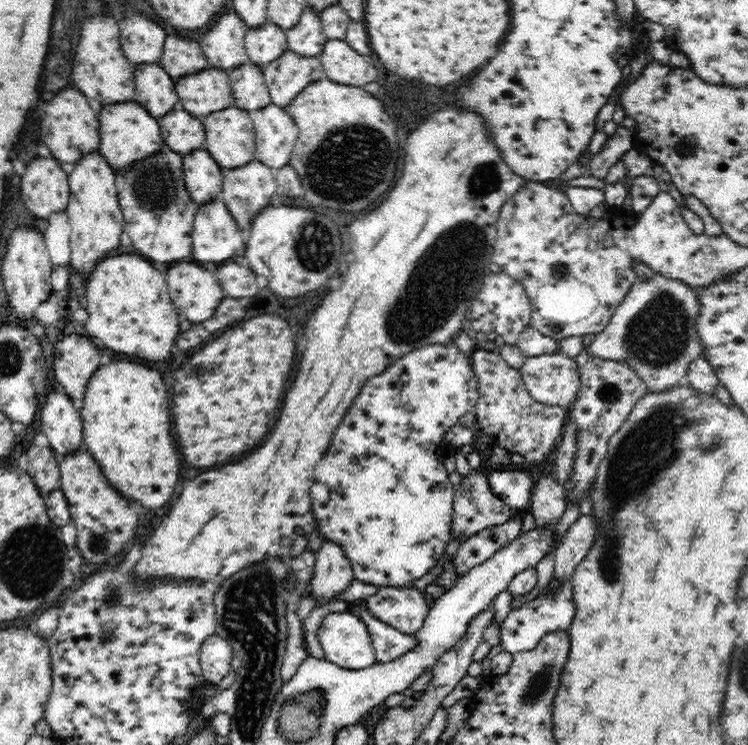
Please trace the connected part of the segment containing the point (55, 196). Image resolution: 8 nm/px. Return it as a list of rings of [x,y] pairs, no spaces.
[[[36,156],[22,176],[22,200],[36,218],[46,218],[65,210],[69,201],[69,182],[62,163],[52,156]]]

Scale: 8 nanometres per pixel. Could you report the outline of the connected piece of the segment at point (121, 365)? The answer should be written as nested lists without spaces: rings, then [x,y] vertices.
[[[118,358],[102,364],[89,378],[84,398],[79,402],[83,424],[83,443],[94,459],[102,465],[108,481],[125,497],[134,496],[150,510],[166,504],[178,480],[178,452],[174,448],[170,426],[170,396],[162,374],[156,368]]]

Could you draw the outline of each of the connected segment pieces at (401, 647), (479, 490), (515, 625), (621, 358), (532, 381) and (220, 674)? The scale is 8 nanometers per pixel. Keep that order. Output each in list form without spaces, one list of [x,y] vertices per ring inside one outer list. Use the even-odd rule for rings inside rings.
[[[366,599],[351,603],[349,612],[354,613],[366,625],[375,649],[375,658],[380,664],[393,662],[420,647],[415,634],[401,632],[372,615]]]
[[[480,466],[461,475],[459,487],[456,487],[453,492],[453,509],[449,530],[451,540],[459,540],[463,543],[468,538],[476,536],[481,530],[508,522],[513,515],[515,510],[494,494],[488,476],[488,471],[484,471]]]
[[[571,577],[563,579],[550,579],[552,586],[540,591],[532,600],[524,601],[517,607],[512,607],[505,624],[499,628],[500,645],[505,648],[505,652],[514,654],[516,652],[530,651],[538,646],[541,639],[552,632],[568,631],[574,621],[576,605],[574,605],[574,583]]]
[[[657,273],[652,281],[635,284],[624,298],[624,302],[614,311],[610,324],[602,332],[593,335],[585,348],[585,353],[592,358],[615,360],[625,364],[646,385],[648,393],[668,392],[684,381],[689,364],[701,356],[702,345],[695,323],[698,313],[699,302],[694,289]]]
[[[560,352],[527,357],[519,371],[530,396],[540,404],[569,409],[578,396],[575,362]]]
[[[218,634],[204,640],[200,648],[200,665],[203,680],[217,684],[231,669],[231,662],[235,653],[231,645]]]

